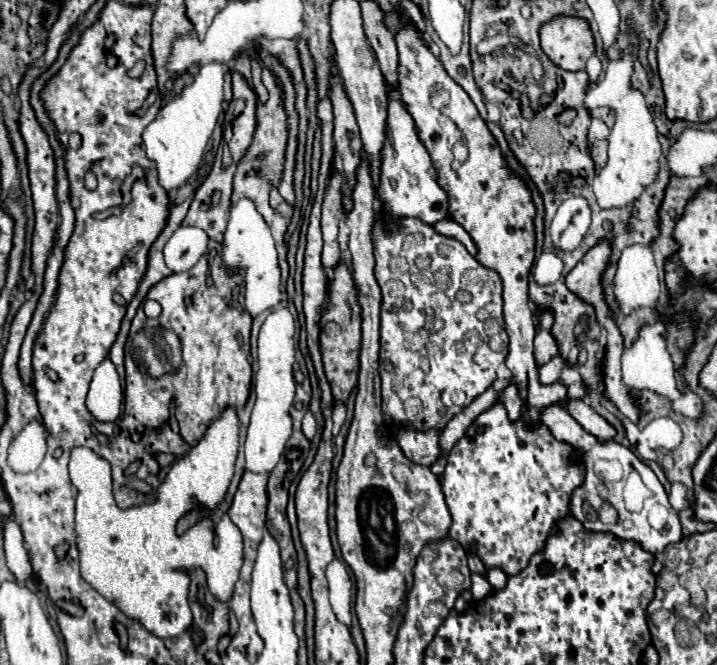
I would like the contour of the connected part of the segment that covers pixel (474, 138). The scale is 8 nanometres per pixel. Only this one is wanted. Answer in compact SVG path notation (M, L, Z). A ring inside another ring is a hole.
M410 26L396 34L398 54L400 54L400 96L408 114L414 118L416 134L420 142L428 150L432 164L436 168L436 180L440 188L448 194L448 214L454 222L458 222L474 240L478 254L476 260L496 270L502 286L504 286L504 322L506 332L510 336L510 352L506 358L506 366L512 372L512 378L518 384L520 396L524 400L522 416L528 422L538 422L538 412L556 402L566 400L566 386L556 382L552 386L542 386L538 382L538 364L532 354L534 340L534 308L528 298L528 274L534 262L534 216L536 206L532 202L532 192L526 182L516 176L508 164L504 154L500 152L498 142L488 130L486 122L480 118L476 106L468 98L468 94L448 76L438 58L422 44L420 32ZM464 142L466 144L466 160L462 164L454 164L452 148Z

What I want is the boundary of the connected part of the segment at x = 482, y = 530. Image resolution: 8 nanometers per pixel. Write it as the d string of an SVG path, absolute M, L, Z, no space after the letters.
M496 402L476 416L448 456L448 466L442 476L442 492L452 514L448 536L458 540L466 552L476 554L486 570L500 568L506 576L524 570L528 560L544 548L548 536L556 532L558 520L568 516L572 492L584 484L584 464L572 462L570 458L574 454L578 454L578 450L556 440L542 422L528 424L524 418L512 422L508 420L508 412L504 412L504 404Z

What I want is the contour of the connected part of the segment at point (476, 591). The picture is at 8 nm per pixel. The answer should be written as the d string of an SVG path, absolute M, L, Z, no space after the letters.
M472 574L472 588L470 588L470 592L472 592L472 600L476 602L476 600L482 600L484 596L488 596L492 592L492 586L488 584L486 578L482 578L478 574Z

